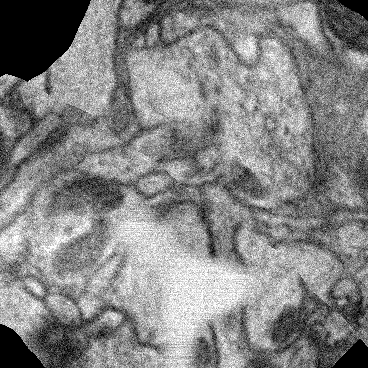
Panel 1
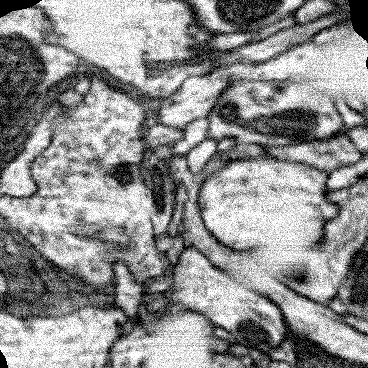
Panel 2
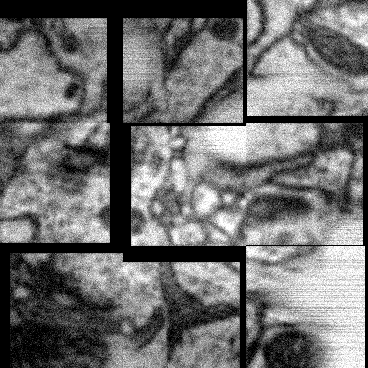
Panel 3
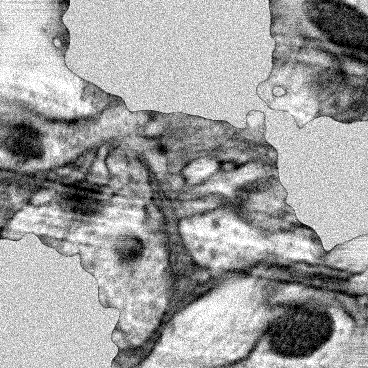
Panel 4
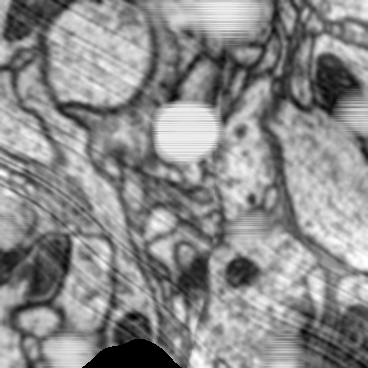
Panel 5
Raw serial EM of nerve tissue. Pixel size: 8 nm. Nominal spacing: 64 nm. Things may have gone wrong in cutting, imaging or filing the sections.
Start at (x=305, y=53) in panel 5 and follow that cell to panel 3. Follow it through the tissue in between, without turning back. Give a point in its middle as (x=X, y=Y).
(x=278, y=315)

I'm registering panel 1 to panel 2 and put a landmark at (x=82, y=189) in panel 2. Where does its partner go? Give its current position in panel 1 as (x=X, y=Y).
(x=233, y=94)

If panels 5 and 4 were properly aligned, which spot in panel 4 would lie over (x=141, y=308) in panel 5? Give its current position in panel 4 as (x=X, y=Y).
(x=47, y=152)

